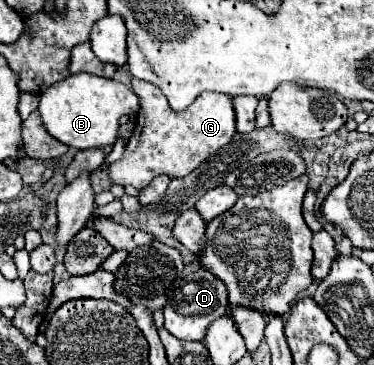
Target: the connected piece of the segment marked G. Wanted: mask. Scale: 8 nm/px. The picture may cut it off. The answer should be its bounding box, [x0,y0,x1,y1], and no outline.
[107,79,235,189]

